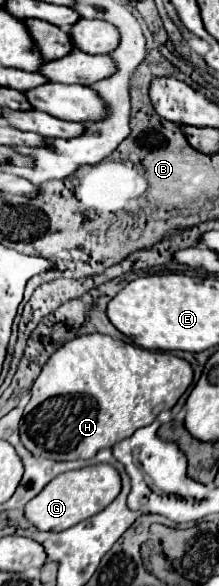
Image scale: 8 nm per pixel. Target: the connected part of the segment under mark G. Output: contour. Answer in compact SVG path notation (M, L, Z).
M97 464L97 466L85 466L81 470L71 470L65 474L55 476L37 498L31 498L29 504L25 504L25 518L37 526L39 530L67 530L69 526L79 524L81 520L87 520L107 508L117 494L121 492L121 478L117 470L109 464Z

